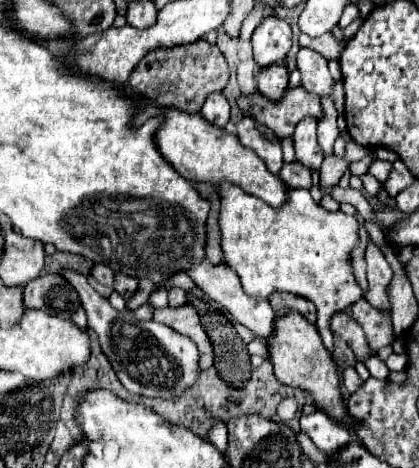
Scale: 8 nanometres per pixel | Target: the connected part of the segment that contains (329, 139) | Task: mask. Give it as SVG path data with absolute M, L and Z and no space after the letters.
M325 100L323 106L323 118L319 120L319 144L325 152L325 156L331 156L333 153L333 142L339 136L339 128L337 128L337 112L333 108L333 104L329 104L329 100Z

